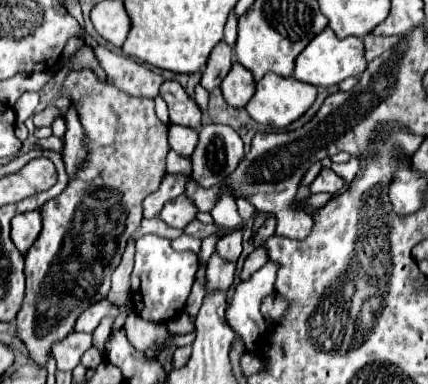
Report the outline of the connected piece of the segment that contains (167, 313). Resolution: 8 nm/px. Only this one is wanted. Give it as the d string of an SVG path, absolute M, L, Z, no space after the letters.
M143 235L137 239L137 253L135 253L135 269L131 275L131 297L135 311L155 323L169 321L183 313L185 301L189 297L191 285L195 281L199 261L195 253L179 253L173 251L171 241L159 235Z

